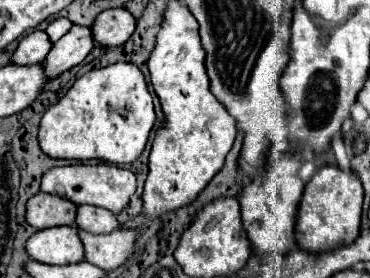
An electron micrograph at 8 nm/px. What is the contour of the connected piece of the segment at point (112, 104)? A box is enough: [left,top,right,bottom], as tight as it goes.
[38,62,156,164]

